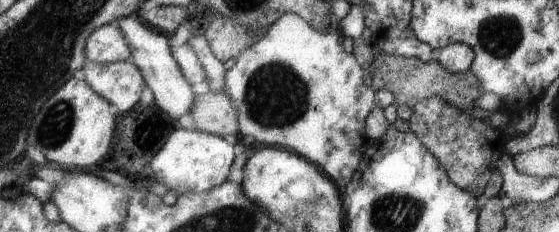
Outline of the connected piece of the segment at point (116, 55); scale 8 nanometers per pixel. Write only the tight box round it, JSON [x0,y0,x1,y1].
[86,23,131,62]

